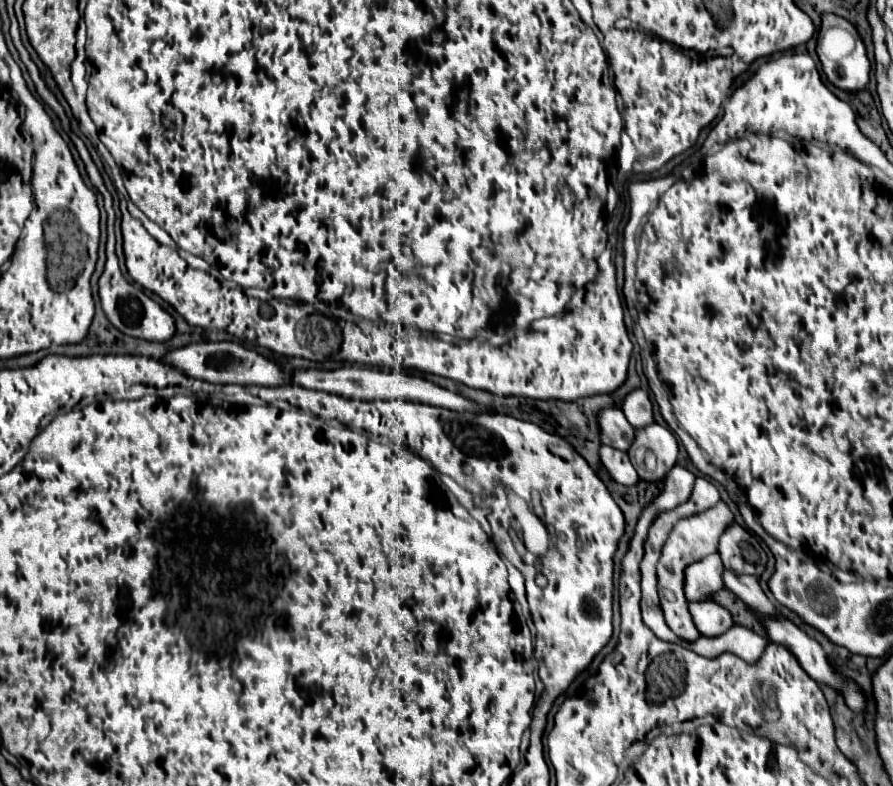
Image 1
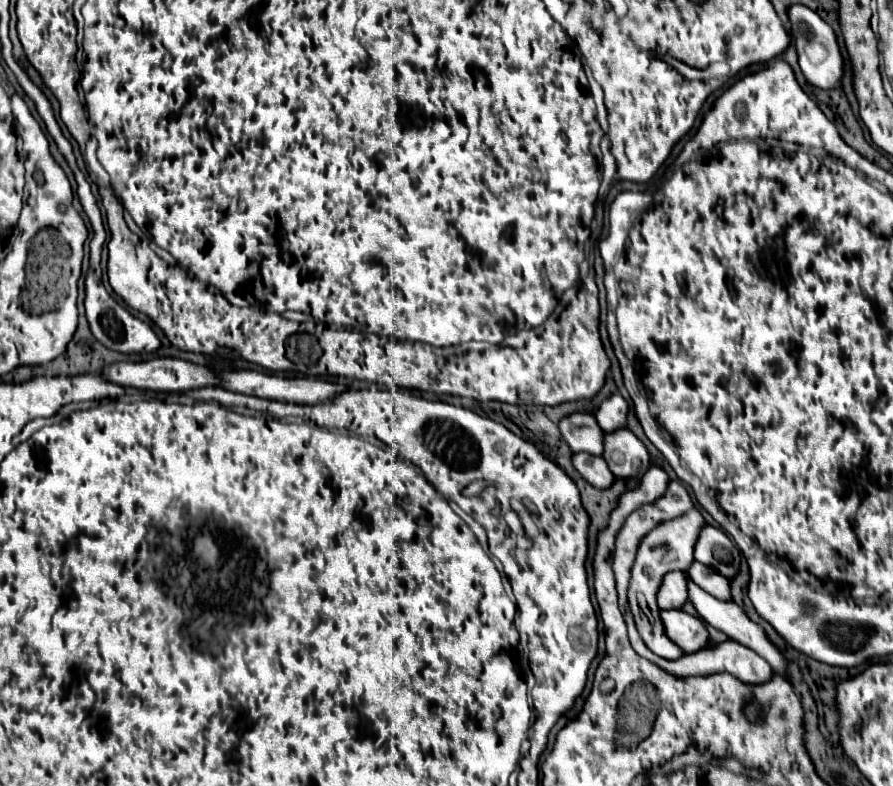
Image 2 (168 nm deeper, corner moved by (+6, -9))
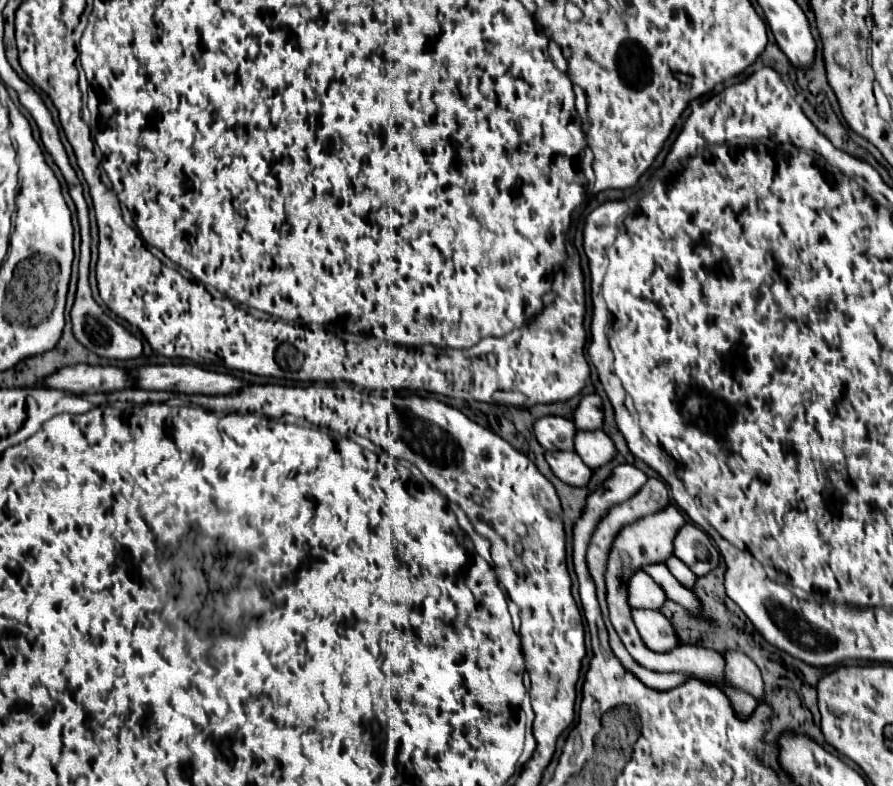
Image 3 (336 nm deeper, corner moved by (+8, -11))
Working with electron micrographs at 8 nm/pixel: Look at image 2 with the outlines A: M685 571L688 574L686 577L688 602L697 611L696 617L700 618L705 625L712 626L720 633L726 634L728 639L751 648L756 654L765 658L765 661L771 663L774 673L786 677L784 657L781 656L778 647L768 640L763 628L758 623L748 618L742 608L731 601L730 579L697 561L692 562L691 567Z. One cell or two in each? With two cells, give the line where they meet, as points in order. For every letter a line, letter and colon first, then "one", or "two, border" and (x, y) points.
A: two, border (688, 577), (708, 593), (717, 598), (730, 601)

